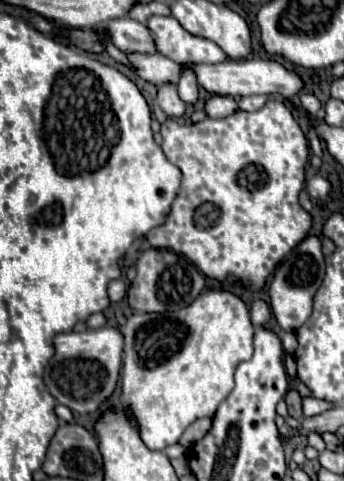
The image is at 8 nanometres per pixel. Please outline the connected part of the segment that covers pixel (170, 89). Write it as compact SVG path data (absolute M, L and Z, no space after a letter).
M167 82L161 84L157 90L157 102L163 108L163 112L171 118L181 118L185 114L185 102L177 94L177 86Z

